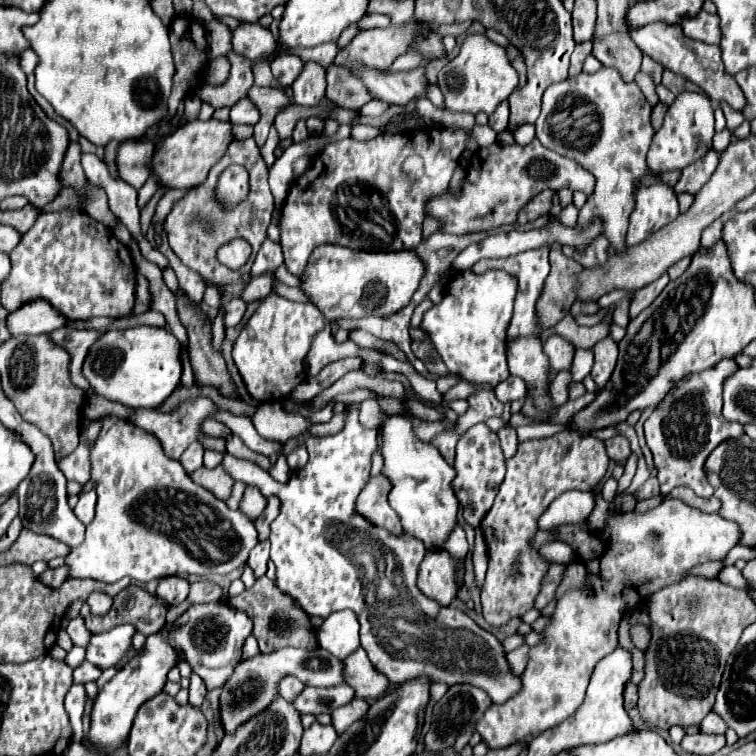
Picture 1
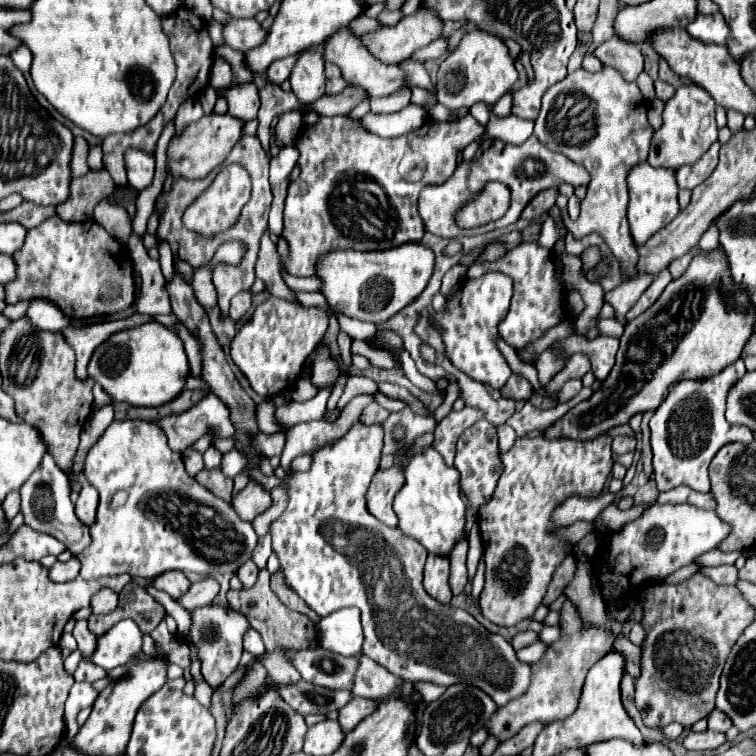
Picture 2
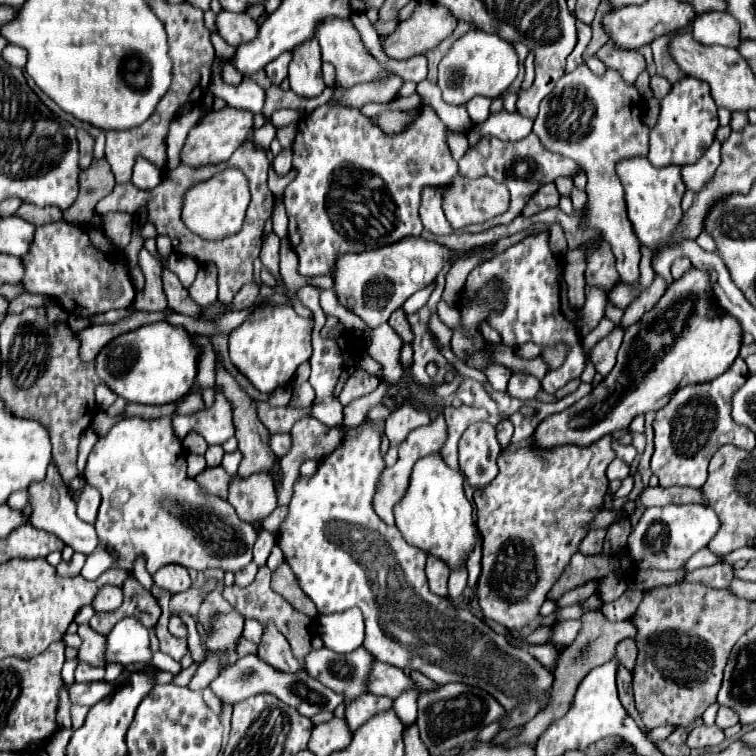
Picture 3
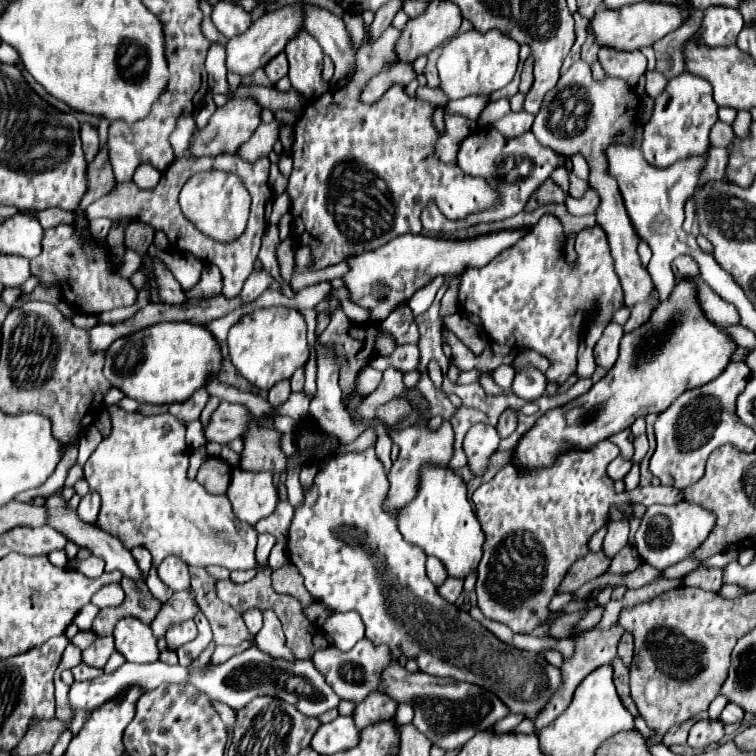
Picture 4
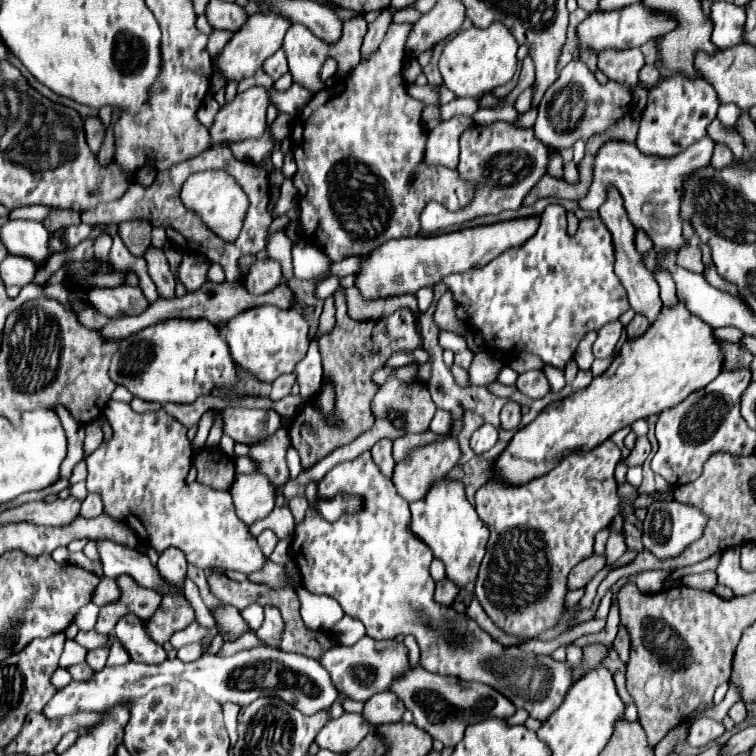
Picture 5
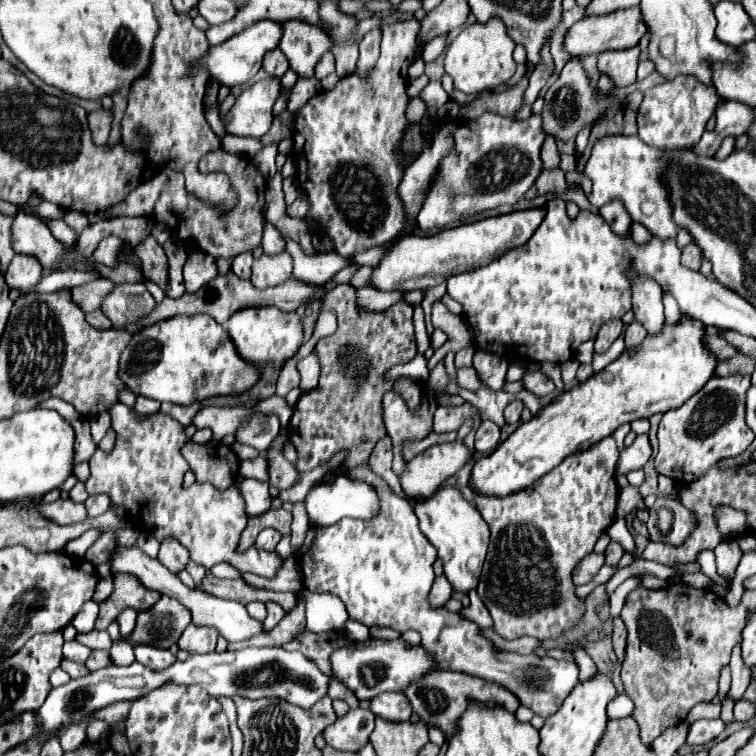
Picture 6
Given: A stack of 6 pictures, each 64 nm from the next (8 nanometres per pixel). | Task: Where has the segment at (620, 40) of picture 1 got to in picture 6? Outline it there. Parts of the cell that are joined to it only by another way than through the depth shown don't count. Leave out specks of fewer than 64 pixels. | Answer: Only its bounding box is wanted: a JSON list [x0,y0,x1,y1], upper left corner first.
[598,46,638,86]

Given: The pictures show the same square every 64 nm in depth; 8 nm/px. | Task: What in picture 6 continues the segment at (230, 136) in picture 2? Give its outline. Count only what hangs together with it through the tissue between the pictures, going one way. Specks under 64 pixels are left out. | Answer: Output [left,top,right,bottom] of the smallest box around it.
[222,76,282,136]

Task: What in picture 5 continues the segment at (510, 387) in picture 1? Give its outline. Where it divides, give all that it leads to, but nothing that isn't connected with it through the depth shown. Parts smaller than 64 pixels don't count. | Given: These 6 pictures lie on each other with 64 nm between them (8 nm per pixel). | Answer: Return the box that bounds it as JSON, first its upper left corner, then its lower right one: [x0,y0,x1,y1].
[516,370,550,398]

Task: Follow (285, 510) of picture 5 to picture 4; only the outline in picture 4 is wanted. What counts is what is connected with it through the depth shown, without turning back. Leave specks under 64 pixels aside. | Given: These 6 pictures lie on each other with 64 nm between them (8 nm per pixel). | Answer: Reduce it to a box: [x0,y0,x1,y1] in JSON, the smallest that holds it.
[256,500,294,564]

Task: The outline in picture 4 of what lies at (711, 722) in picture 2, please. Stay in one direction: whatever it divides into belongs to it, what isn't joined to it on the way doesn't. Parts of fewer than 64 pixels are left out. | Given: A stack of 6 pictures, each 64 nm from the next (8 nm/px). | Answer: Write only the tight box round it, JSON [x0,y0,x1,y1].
[720,702,744,724]

